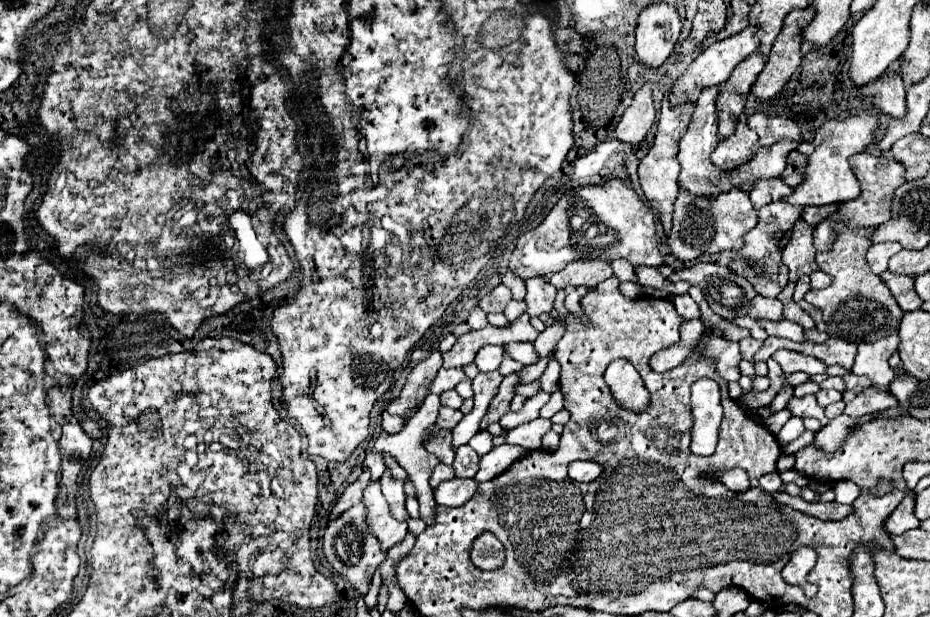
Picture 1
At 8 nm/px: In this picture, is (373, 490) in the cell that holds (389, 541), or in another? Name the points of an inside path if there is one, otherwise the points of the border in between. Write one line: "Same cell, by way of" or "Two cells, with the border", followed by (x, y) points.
Same cell, by way of (375, 521)

